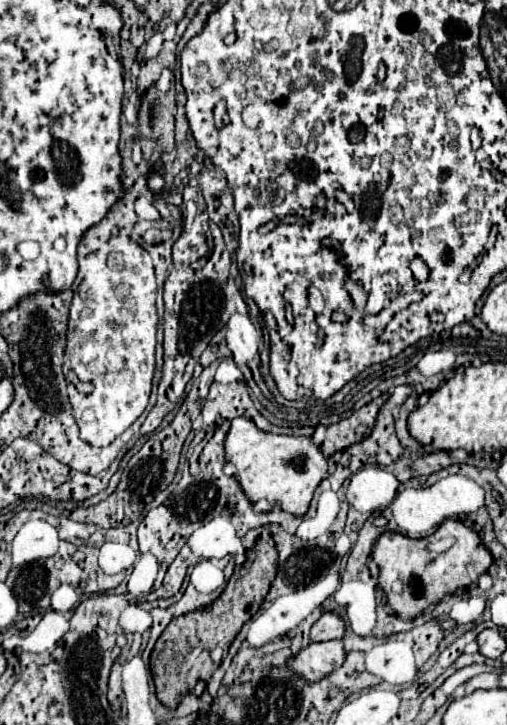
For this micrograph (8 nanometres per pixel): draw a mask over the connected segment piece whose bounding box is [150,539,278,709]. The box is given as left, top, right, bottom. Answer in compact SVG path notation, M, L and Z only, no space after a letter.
M270 539L258 541L254 551L256 551L256 559L246 561L244 565L246 573L238 579L236 577L230 579L224 593L212 605L172 619L170 625L164 629L164 633L158 637L150 659L150 671L156 685L156 695L168 709L176 709L183 695L193 690L194 687L187 685L188 671L192 669L194 661L205 660L204 649L214 649L220 641L222 641L222 649L228 649L234 637L238 635L238 631L242 629L242 625L258 611L264 597L268 595L278 563L274 541Z

